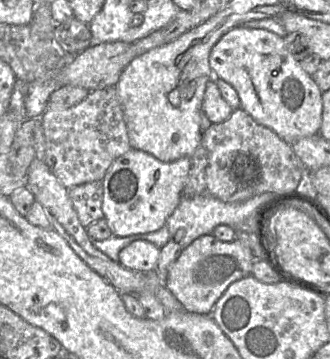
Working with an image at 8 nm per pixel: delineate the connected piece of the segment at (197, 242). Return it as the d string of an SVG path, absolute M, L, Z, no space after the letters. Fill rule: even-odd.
M212 234L195 239L183 249L168 270L165 287L180 302L183 309L197 314L211 315L213 308L228 286L251 275L253 255L240 240L223 242Z

